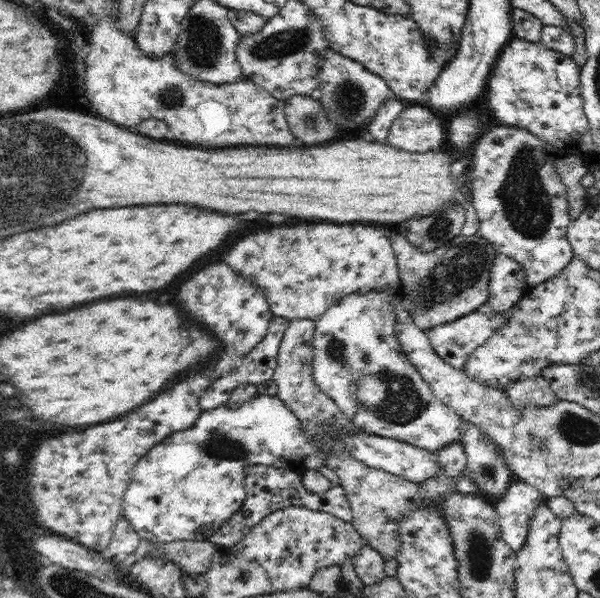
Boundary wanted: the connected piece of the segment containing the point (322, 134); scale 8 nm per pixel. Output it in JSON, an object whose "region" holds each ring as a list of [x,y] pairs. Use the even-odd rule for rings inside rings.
{"region":[[[304,95],[290,97],[285,104],[285,116],[290,124],[292,134],[296,138],[300,138],[306,146],[328,142],[328,140],[334,140],[338,136],[338,128],[332,124],[329,115],[318,99]]]}

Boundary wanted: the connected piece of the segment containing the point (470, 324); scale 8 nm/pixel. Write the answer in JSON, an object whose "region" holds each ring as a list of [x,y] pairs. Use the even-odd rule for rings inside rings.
{"region":[[[478,309],[452,322],[447,322],[429,329],[428,339],[430,339],[430,345],[434,347],[434,351],[436,351],[436,354],[440,358],[448,361],[455,369],[462,370],[470,354],[478,346],[482,346],[500,326],[504,326],[510,316],[512,316],[512,309],[506,309],[505,311],[486,311],[485,313],[482,313]]]}

